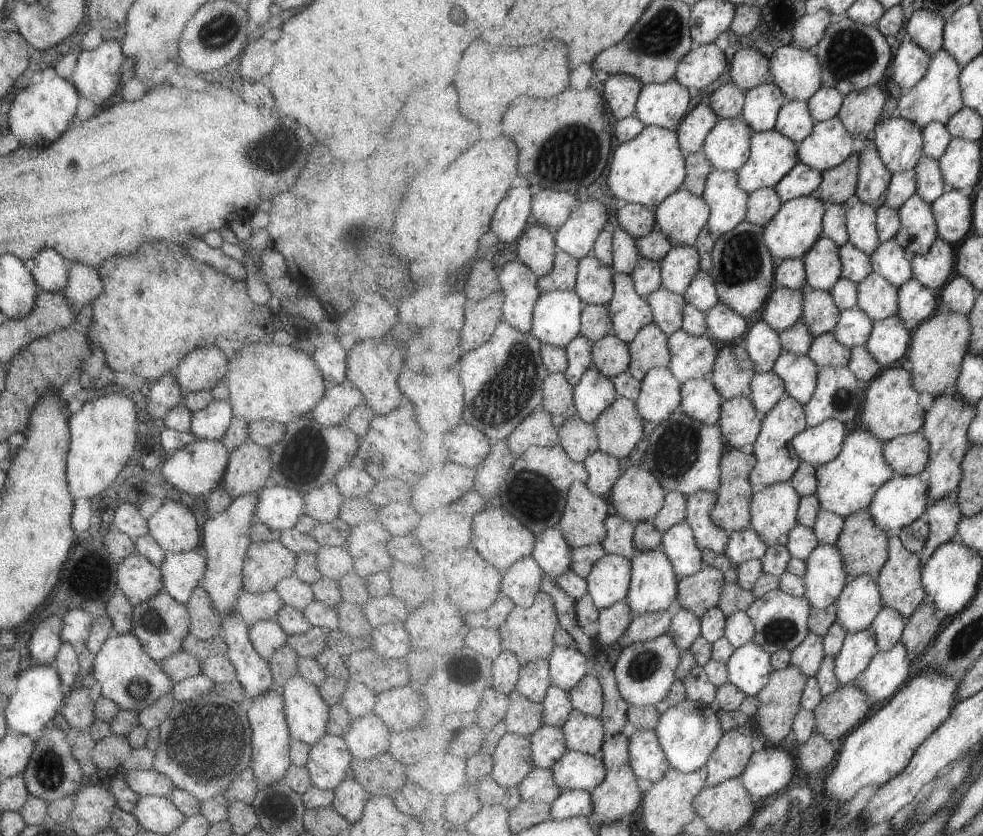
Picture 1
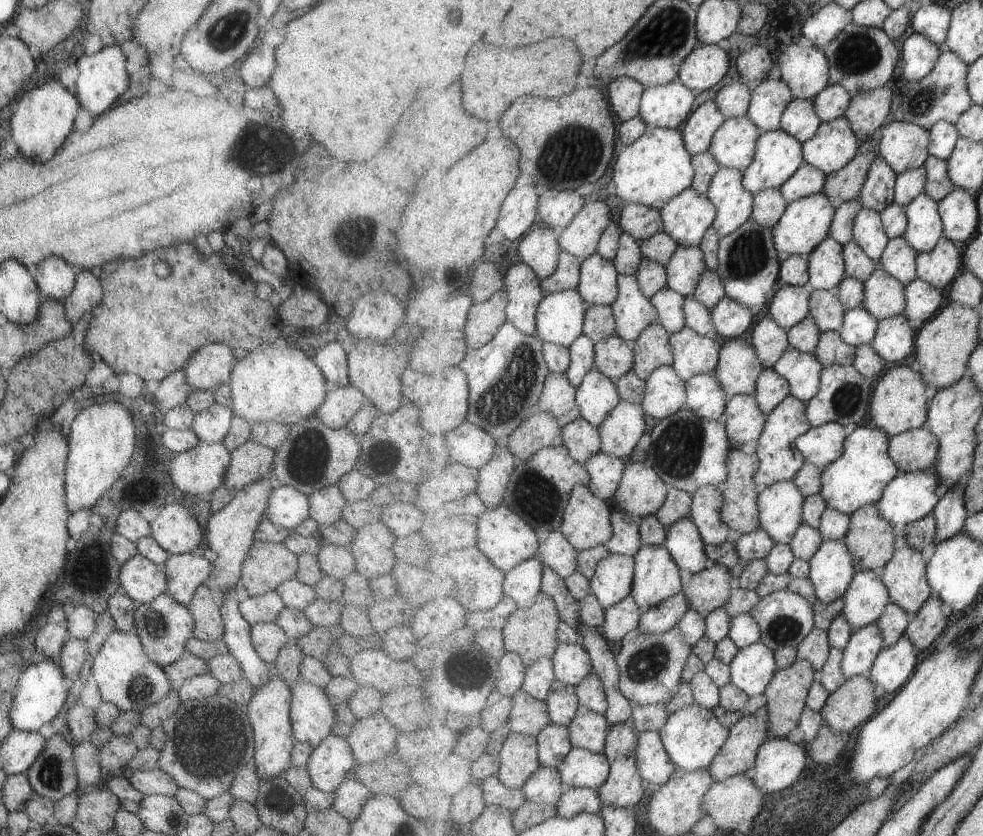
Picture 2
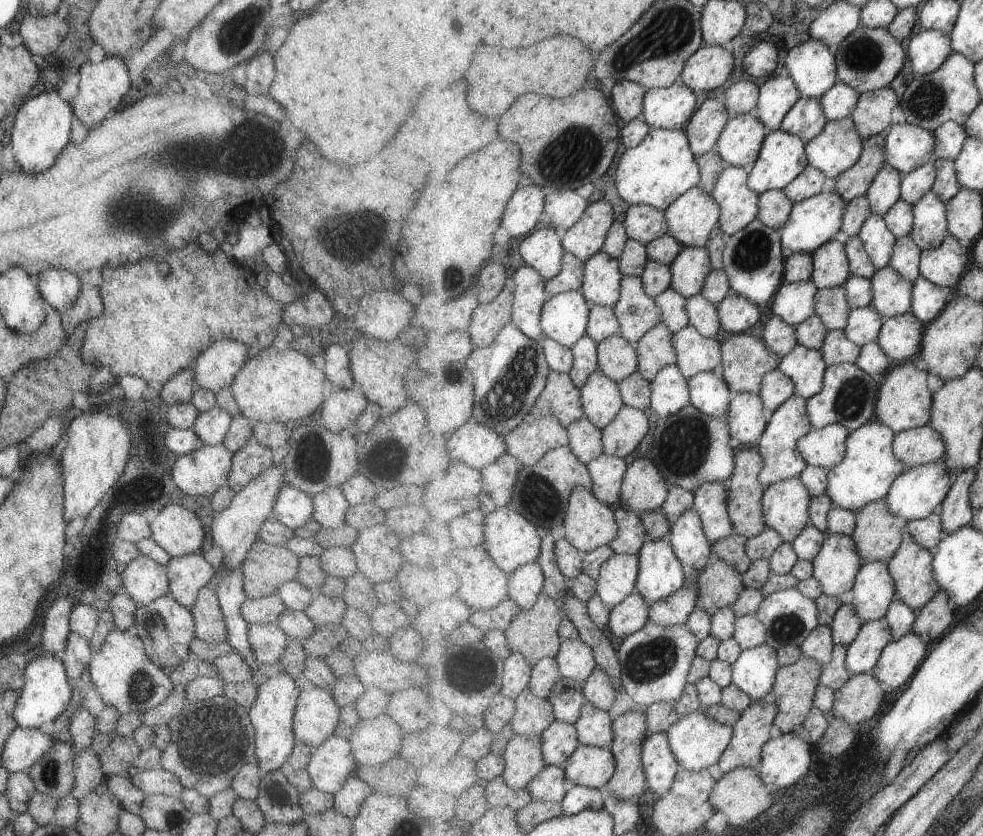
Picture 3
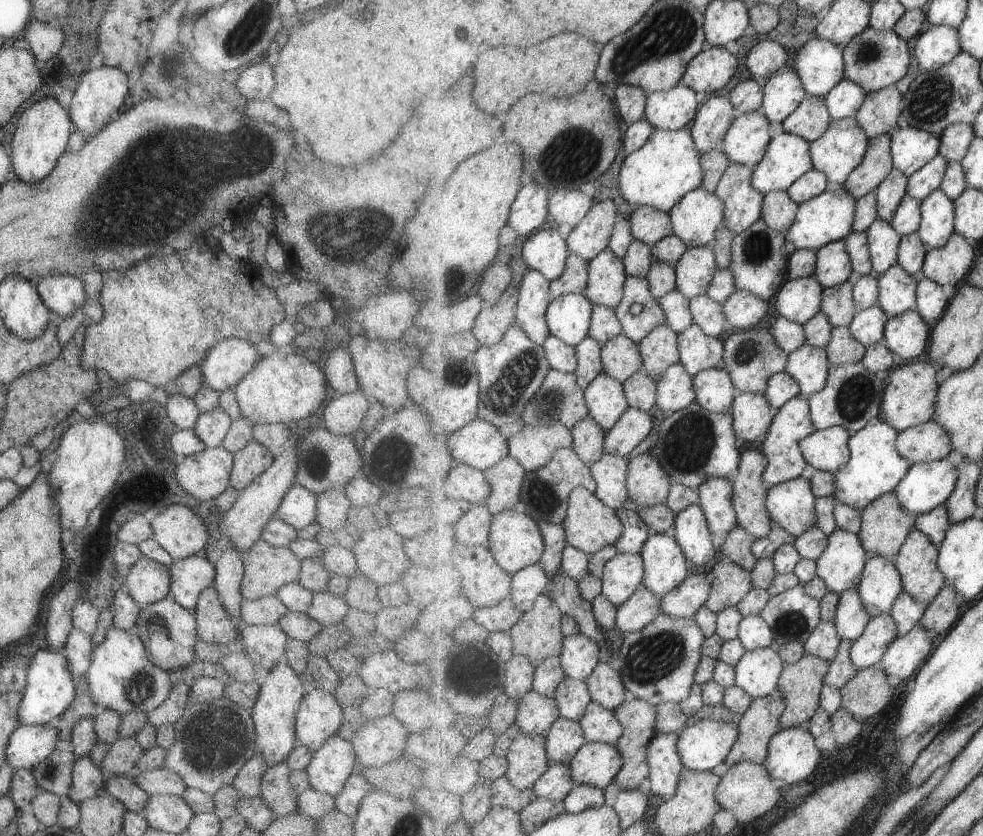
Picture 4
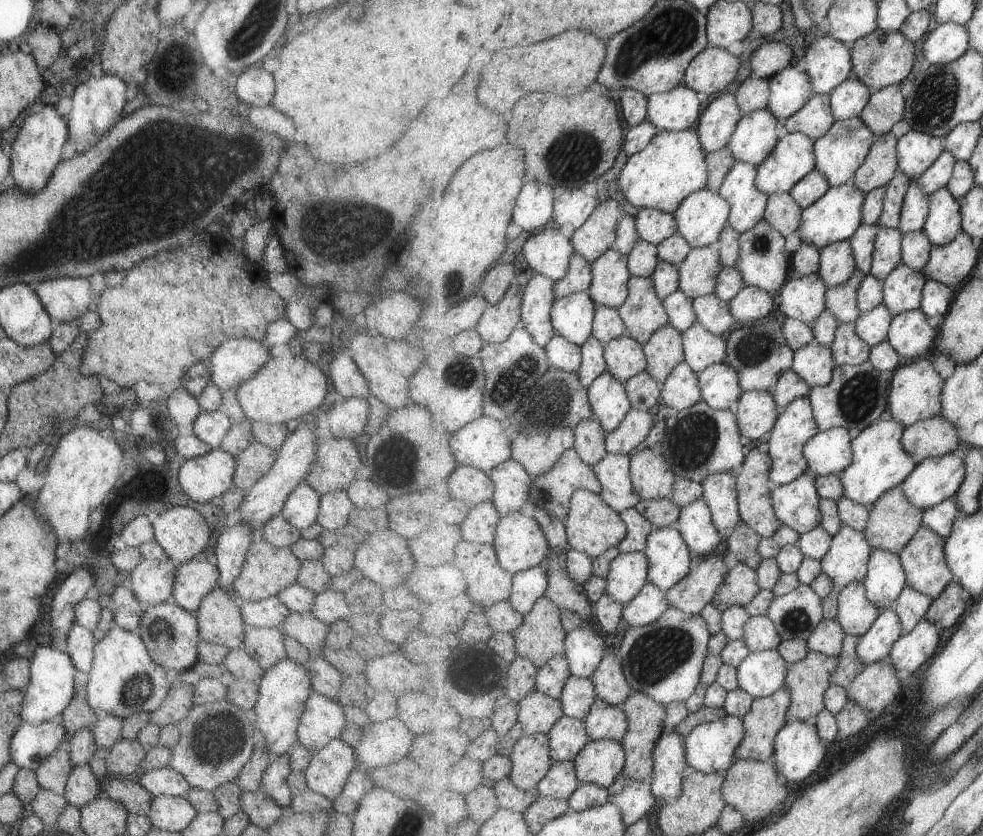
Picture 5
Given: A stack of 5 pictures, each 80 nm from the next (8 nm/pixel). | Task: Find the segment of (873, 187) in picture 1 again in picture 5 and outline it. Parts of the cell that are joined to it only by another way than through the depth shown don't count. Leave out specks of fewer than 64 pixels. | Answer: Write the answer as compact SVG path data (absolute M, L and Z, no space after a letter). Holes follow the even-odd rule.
M898 172L894 179L887 185L888 191L884 202L884 211L878 224L881 227L899 229L902 221L902 208L904 198L910 189L912 178L903 172Z

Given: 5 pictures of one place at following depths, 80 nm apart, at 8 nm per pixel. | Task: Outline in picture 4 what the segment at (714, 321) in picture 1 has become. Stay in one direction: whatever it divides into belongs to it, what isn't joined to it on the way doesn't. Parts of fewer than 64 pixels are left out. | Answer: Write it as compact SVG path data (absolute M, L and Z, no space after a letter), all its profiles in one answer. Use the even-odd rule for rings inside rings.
M739 289L724 302L724 311L733 330L749 330L769 314L769 302L748 290Z

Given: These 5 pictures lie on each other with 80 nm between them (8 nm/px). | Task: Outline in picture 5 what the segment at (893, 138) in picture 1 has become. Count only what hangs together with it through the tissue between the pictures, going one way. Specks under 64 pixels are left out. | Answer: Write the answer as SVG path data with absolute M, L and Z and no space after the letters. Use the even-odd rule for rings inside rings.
M910 130L898 142L899 172L918 179L943 154L945 140L923 131Z

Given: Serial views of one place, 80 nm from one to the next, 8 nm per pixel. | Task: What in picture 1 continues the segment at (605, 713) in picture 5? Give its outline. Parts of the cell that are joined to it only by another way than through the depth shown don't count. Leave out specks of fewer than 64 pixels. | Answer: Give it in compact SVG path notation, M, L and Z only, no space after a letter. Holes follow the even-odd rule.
M575 709L562 729L565 731L570 750L598 756L602 754L607 732L601 717L587 716Z

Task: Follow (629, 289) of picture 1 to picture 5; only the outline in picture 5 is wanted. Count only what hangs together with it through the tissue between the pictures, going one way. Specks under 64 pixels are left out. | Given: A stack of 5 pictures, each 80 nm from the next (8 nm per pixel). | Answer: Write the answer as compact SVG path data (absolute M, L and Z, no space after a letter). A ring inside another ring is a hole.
M632 276L629 285L630 296L625 301L625 304L618 309L627 325L627 334L646 345L652 334L670 324L670 314L667 312L664 300L658 295L654 280L651 277Z

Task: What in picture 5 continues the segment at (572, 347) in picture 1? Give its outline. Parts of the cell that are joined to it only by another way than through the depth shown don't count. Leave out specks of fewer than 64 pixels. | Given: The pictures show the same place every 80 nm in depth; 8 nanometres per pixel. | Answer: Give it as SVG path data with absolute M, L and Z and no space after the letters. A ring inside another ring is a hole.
M595 336L589 338L581 346L583 360L579 369L580 381L588 389L603 373L608 371L606 347Z

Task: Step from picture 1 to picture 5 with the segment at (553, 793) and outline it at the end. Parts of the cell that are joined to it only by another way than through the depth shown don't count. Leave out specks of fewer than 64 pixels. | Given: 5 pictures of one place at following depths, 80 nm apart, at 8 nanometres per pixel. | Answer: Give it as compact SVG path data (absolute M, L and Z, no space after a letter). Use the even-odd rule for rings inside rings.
M556 761L547 776L539 782L537 790L543 797L569 800L582 783L574 761Z

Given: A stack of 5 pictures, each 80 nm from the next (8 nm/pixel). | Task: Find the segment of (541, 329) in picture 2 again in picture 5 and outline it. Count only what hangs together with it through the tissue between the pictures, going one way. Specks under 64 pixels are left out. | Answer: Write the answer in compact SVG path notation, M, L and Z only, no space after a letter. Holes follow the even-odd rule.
M588 292L557 299L552 308L552 323L557 334L581 347L594 336L596 307Z

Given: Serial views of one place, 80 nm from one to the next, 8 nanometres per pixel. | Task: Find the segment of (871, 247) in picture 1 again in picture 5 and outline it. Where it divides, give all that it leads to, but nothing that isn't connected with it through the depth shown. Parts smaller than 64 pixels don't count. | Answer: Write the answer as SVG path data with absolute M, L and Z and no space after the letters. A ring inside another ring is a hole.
M881 227L876 238L871 274L885 282L895 268L903 264L902 240L904 232L891 227Z

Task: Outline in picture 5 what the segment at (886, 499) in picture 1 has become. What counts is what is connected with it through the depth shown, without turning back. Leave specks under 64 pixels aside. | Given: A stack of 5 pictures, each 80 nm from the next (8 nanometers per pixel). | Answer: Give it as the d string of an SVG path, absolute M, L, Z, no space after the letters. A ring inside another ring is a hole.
M951 453L918 463L902 487L911 504L926 511L955 497L965 477L965 458Z

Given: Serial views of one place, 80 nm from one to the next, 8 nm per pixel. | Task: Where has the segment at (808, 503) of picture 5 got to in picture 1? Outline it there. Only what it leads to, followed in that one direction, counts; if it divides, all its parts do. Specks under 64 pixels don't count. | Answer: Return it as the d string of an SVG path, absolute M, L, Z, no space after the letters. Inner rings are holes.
M791 481L775 483L752 498L752 528L770 546L787 545L790 532L798 525L798 510L802 497Z

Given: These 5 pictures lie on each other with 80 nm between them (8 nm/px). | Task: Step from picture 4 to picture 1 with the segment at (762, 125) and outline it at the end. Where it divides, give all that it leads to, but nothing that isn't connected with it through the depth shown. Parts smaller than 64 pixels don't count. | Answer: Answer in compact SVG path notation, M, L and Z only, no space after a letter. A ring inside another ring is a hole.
M743 118L721 119L708 134L704 152L715 169L738 171L752 153L754 130Z

